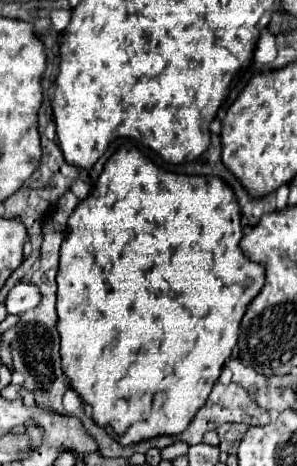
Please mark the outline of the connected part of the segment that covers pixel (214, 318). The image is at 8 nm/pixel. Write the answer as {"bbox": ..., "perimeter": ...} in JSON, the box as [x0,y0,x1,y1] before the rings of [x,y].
{"bbox":[56,147,264,445],"perimeter":[[[124,147],[118,149],[118,151],[108,159],[108,163],[104,165],[104,171],[102,171],[100,179],[96,181],[94,189],[90,191],[90,195],[88,195],[86,199],[82,199],[82,201],[78,203],[78,207],[76,207],[74,213],[72,213],[72,217],[68,219],[66,237],[64,237],[62,247],[60,247],[60,267],[58,267],[58,277],[56,277],[56,281],[58,281],[58,303],[56,303],[58,325],[56,325],[56,327],[58,327],[60,339],[62,339],[62,341],[60,341],[62,371],[64,371],[64,375],[68,377],[70,387],[80,395],[80,399],[82,399],[86,405],[92,407],[92,419],[94,419],[94,423],[96,423],[96,425],[102,425],[102,427],[110,427],[112,433],[116,435],[116,439],[120,439],[120,441],[126,439],[126,445],[140,443],[140,441],[148,441],[148,439],[162,437],[162,435],[178,435],[178,433],[182,433],[182,431],[190,425],[190,421],[192,421],[192,417],[198,413],[198,409],[204,405],[204,401],[208,399],[208,395],[210,395],[214,383],[216,383],[218,377],[220,377],[220,371],[222,371],[224,363],[226,363],[228,357],[232,355],[232,349],[234,349],[234,345],[236,345],[236,341],[238,341],[240,319],[242,319],[242,315],[246,313],[248,303],[260,293],[260,289],[262,289],[262,285],[264,285],[264,267],[258,265],[258,263],[252,263],[252,261],[240,251],[240,247],[238,247],[238,243],[240,243],[240,239],[242,239],[242,223],[240,223],[240,219],[242,219],[242,215],[240,215],[240,207],[238,207],[238,203],[236,203],[236,197],[234,197],[232,189],[230,189],[222,179],[218,179],[218,177],[200,177],[200,175],[176,175],[176,173],[160,171],[160,169],[158,169],[148,157],[144,157],[138,149],[124,149]]]}

